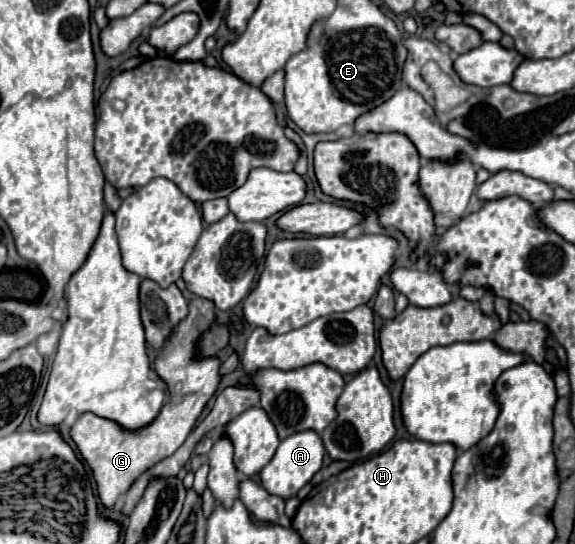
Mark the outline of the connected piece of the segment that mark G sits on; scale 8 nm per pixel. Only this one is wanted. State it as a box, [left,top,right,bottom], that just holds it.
[69,298,221,508]

